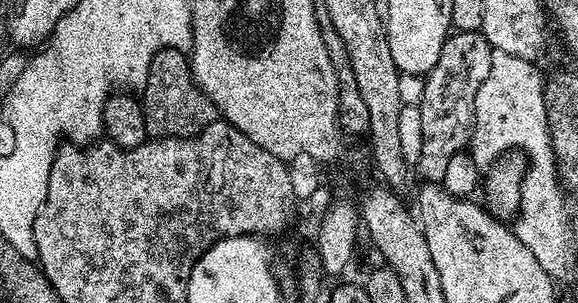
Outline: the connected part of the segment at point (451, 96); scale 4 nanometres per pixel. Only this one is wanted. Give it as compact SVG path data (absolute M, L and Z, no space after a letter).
M453 31L442 46L442 54L438 54L438 62L423 77L418 107L420 107L420 172L428 182L443 181L446 165L454 154L465 151L471 142L475 130L474 98L482 82L486 81L490 72L493 49L486 42L481 31Z

